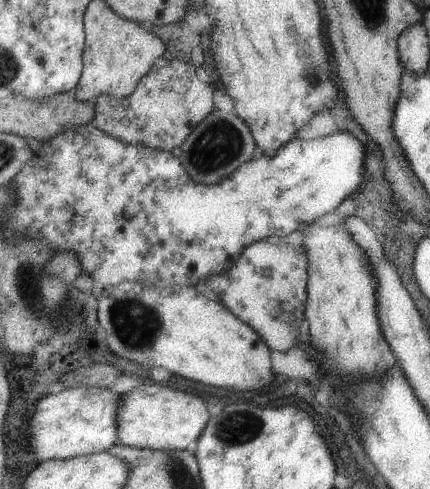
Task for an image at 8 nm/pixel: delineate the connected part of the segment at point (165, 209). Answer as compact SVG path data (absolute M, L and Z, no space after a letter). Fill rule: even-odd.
M94 122L83 125L80 128L71 128L65 132L59 132L55 138L40 142L39 148L33 152L33 160L7 184L7 186L19 186L17 194L19 194L19 202L17 208L11 208L11 220L7 220L7 230L9 232L17 232L15 234L31 234L35 240L46 240L47 244L55 250L55 255L63 248L63 252L67 254L67 250L75 252L81 260L83 273L88 274L95 280L95 296L101 298L103 291L109 284L123 284L123 282L144 283L151 288L167 288L168 286L196 286L199 282L207 282L227 270L231 270L239 262L243 256L243 250L246 250L249 244L257 242L257 240L267 240L267 238L281 238L281 236L289 236L293 230L297 230L299 226L311 225L318 218L329 214L345 200L345 198L356 197L357 190L363 182L363 170L365 170L365 158L367 158L367 148L365 144L353 136L350 132L336 132L332 135L317 138L317 140L301 140L295 138L291 140L291 144L287 144L287 148L283 148L283 152L275 154L275 156L263 156L257 162L247 162L243 168L239 168L237 172L233 172L227 180L223 180L221 184L215 186L203 186L203 184L195 184L189 174L183 170L183 164L179 158L173 156L172 151L159 150L151 148L151 146L143 146L143 144L127 144L126 141L117 140L115 136L107 134L103 129L97 127Z

